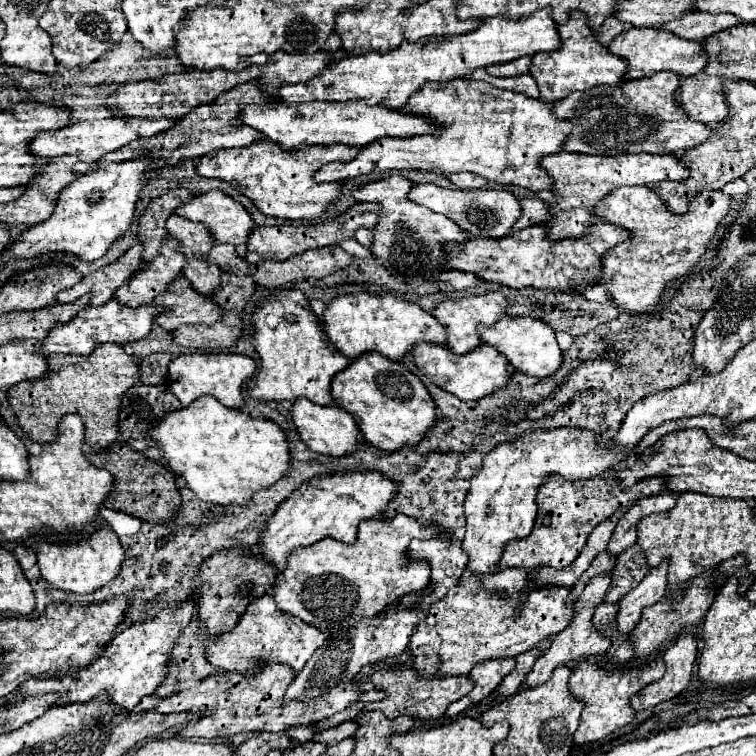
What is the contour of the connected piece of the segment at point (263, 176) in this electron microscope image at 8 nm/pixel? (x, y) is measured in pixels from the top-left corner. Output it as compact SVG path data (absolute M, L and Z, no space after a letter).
M256 140L244 148L208 152L196 164L196 172L202 178L234 182L240 192L248 196L256 204L256 208L266 216L284 220L312 220L322 216L340 196L342 184L314 182L314 172L326 162L332 162L332 146L308 146L304 150L286 152L280 146L274 146L274 142L270 140Z

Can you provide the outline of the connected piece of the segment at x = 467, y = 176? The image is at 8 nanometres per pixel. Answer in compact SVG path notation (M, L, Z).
M458 172L458 174L450 174L448 180L456 186L456 188L484 188L488 184L488 180L484 180L482 176L476 176L472 172Z

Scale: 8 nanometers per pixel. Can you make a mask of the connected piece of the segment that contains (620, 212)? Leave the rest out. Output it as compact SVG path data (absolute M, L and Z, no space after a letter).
M648 186L616 188L604 196L594 214L614 226L630 232L630 238L616 244L602 256L602 286L616 308L630 312L650 312L660 300L660 292L668 280L676 280L692 272L710 246L718 222L734 206L734 200L718 190L706 190L688 202L686 214L670 214L658 194Z

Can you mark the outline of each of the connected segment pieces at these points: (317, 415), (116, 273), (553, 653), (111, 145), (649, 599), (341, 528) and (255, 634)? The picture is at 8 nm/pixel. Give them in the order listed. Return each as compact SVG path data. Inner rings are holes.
M298 398L292 402L290 412L292 412L292 420L300 438L310 450L318 454L326 454L326 456L346 456L356 450L360 430L354 418L346 410L338 406L318 406L318 404L310 404L306 398Z
M142 244L132 246L128 252L124 252L116 262L88 274L82 278L82 282L90 290L90 306L102 306L108 300L112 300L112 294L122 282L126 282L136 270L142 268Z
M600 574L600 576L594 576L592 578L592 582L584 588L584 592L582 592L582 596L576 600L576 614L574 614L574 620L562 630L562 632L558 632L556 634L556 638L554 638L554 642L552 642L552 646L536 660L536 664L534 664L534 668L530 670L530 674L526 676L526 682L524 682L524 686L528 686L528 688L534 688L534 686L540 686L540 684L544 684L550 676L552 676L552 672L554 672L554 668L556 666L562 666L562 664L568 664L568 662L578 662L578 660L582 660L582 658L586 658L586 656L602 656L608 648L610 648L610 638L606 638L606 636L602 636L602 634L598 634L596 632L596 628L592 626L592 616L594 616L594 610L604 602L602 598L606 596L606 592L608 592L608 586L612 584L612 580L610 580L610 574Z
M106 118L106 120L92 120L92 122L76 122L68 124L66 128L60 128L56 132L40 132L28 146L30 154L42 156L42 158L54 158L64 154L76 154L80 162L74 164L74 174L88 174L92 170L92 162L96 162L100 156L118 150L120 146L130 144L132 140L150 138L154 134L160 134L162 130L168 130L174 122L160 118L160 120L146 120L146 118Z
M668 560L660 562L660 566L652 568L646 578L634 588L630 590L618 604L620 604L620 612L616 614L618 618L618 628L620 632L628 634L634 630L634 626L640 622L642 610L646 606L652 606L654 602L660 602L666 592L668 592Z
M378 470L336 472L330 476L314 476L296 488L268 520L260 538L260 554L272 562L278 572L286 568L286 558L298 546L310 546L322 538L336 538L352 544L356 540L358 524L362 520L378 520L388 510L390 500L396 496L398 486L392 478Z
M264 594L264 596L256 598L254 602L250 602L250 606L242 614L240 622L230 632L220 634L216 638L208 638L204 642L204 650L206 650L206 660L224 672L236 670L242 674L250 674L250 670L258 662L284 662L284 664L292 666L296 672L300 672L302 666L306 664L306 660L312 656L312 652L324 640L328 640L328 635L322 630L302 622L300 618L294 618L294 616L282 612L276 606L274 598Z

